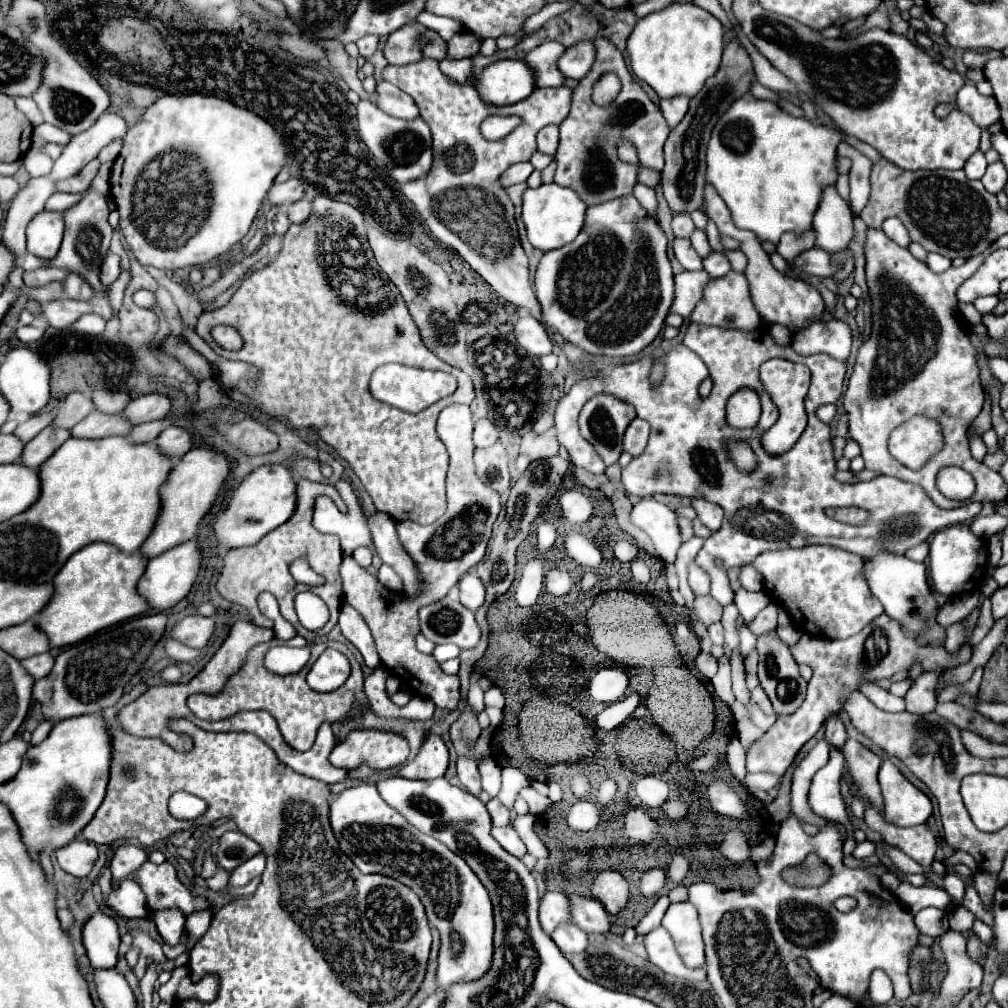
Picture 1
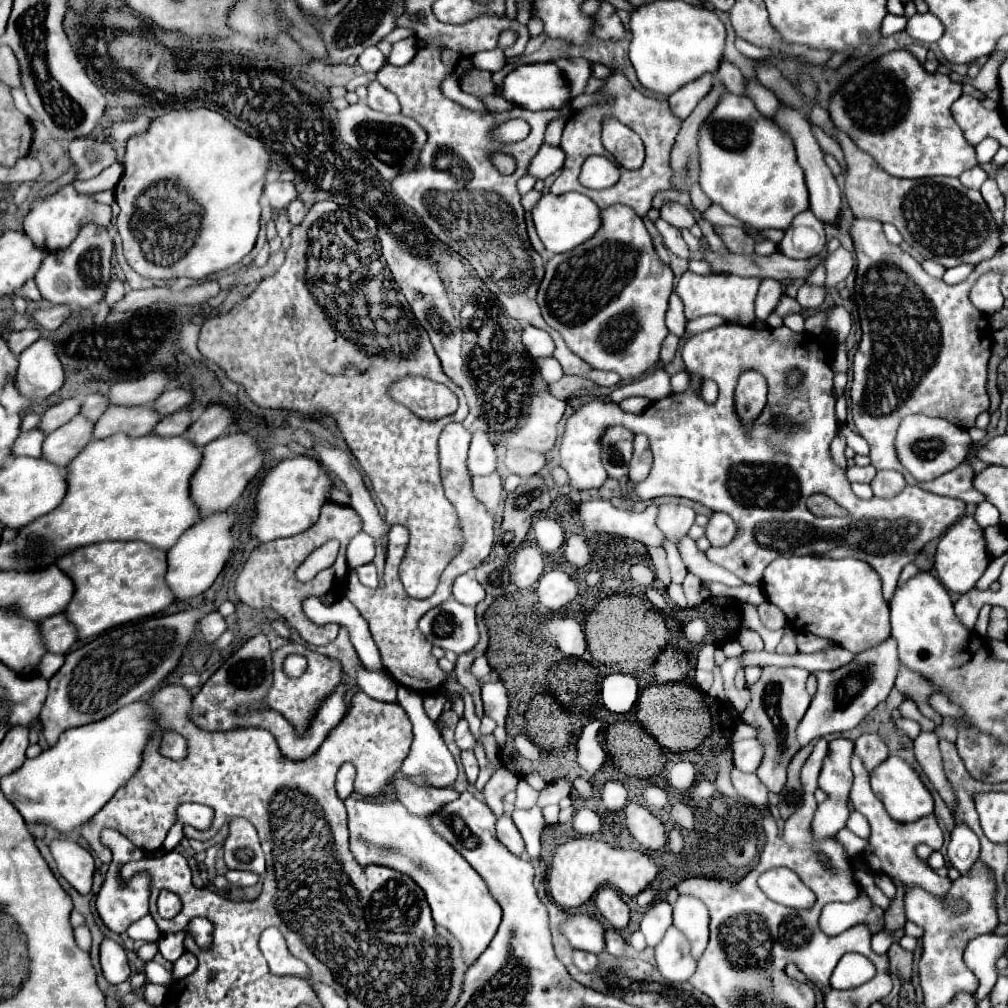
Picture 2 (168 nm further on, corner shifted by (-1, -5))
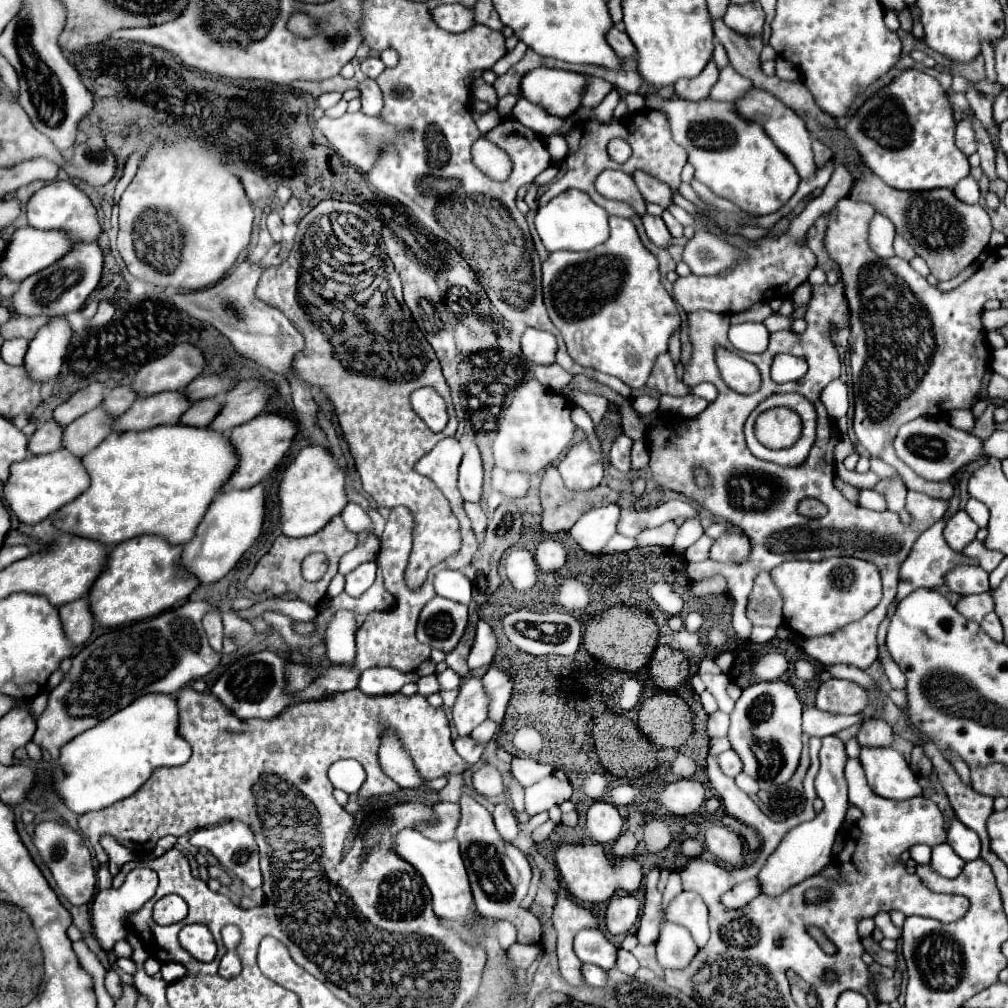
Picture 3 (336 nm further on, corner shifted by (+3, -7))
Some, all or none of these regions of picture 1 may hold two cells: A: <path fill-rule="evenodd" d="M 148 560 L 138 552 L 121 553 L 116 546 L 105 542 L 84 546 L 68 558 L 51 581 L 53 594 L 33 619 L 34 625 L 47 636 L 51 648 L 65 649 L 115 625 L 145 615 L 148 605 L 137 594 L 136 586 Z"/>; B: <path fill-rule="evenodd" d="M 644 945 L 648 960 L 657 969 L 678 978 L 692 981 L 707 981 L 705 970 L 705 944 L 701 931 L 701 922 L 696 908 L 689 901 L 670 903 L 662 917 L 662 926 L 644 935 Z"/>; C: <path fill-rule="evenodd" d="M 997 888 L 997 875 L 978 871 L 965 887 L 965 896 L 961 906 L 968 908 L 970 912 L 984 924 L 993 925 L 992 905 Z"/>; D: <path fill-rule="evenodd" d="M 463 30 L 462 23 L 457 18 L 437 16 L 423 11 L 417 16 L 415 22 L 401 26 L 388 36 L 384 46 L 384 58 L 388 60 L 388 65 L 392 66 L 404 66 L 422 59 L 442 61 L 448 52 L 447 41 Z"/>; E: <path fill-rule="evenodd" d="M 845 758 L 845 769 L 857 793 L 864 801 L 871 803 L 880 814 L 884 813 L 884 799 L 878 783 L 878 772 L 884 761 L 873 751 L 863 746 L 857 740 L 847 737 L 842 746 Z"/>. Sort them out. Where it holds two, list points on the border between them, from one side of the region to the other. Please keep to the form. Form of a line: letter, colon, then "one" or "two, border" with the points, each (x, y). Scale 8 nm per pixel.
A: one
B: two, border (661, 926), (669, 933), (680, 961), (685, 966), (689, 968), (704, 967)
C: two, border (971, 880), (975, 891), (981, 899), (982, 906), (990, 911)
D: two, border (416, 21), (423, 23), (431, 29), (435, 29), (447, 40)
E: one

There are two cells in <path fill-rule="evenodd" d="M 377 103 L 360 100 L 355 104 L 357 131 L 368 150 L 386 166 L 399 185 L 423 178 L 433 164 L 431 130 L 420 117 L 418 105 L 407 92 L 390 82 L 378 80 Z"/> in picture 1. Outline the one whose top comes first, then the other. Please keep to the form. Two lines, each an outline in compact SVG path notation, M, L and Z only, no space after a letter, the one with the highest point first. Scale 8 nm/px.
M378 80L376 86L377 105L385 114L411 121L420 117L418 105L407 92L390 82Z
M362 99L355 104L355 109L360 140L386 166L393 180L403 185L428 174L433 164L433 138L429 126L422 120L422 117L402 121L400 118L385 114L381 108L378 108L377 103Z

